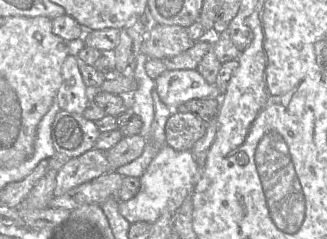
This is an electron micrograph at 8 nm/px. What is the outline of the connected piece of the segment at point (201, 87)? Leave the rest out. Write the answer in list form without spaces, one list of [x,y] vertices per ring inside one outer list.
[[[196,69],[166,70],[156,79],[155,89],[171,109],[193,99],[219,98],[217,87],[207,83]]]

